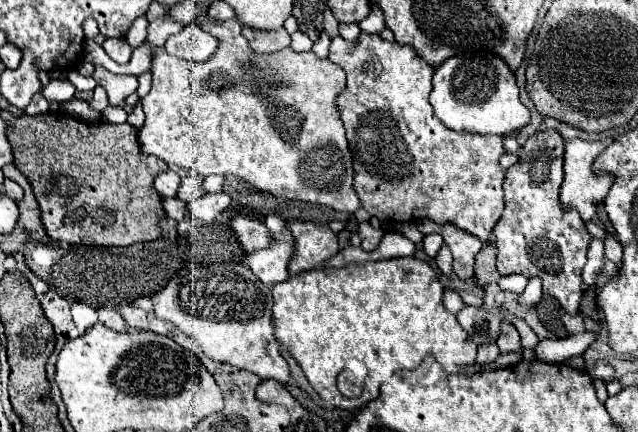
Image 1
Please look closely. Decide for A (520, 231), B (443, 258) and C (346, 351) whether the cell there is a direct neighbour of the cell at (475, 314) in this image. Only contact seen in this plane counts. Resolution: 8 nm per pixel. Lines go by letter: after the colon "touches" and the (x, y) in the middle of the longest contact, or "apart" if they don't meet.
A: apart
B: apart
C: touches (465, 330)

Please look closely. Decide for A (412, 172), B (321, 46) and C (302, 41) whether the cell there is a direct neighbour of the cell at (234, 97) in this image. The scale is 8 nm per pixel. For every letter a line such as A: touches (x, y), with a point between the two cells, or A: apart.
A: touches (344, 128)
B: touches (317, 55)
C: touches (298, 51)

